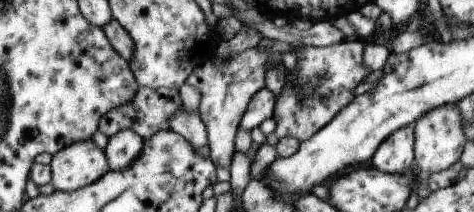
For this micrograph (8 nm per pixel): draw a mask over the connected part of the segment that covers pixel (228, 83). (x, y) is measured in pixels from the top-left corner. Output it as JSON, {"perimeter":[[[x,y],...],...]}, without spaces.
{"perimeter":[[[256,48],[245,49],[234,57],[226,58],[223,63],[215,63],[212,60],[204,62],[193,68],[184,80],[184,84],[194,86],[200,92],[197,111],[206,130],[208,157],[215,167],[227,170],[230,167],[232,154],[236,151],[234,136],[248,100],[264,87],[265,71],[275,65],[281,65],[282,61],[283,56],[273,55],[268,51],[260,53]]]}

